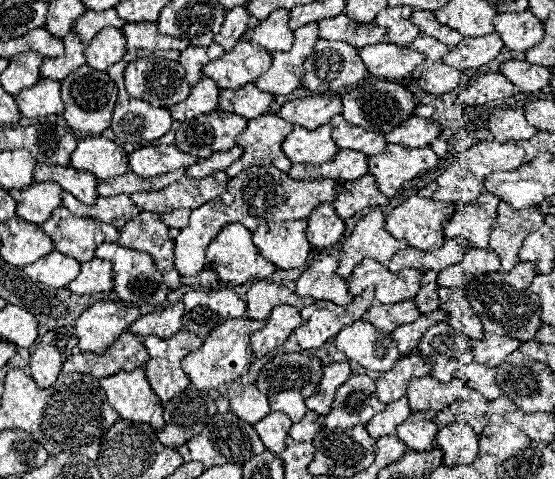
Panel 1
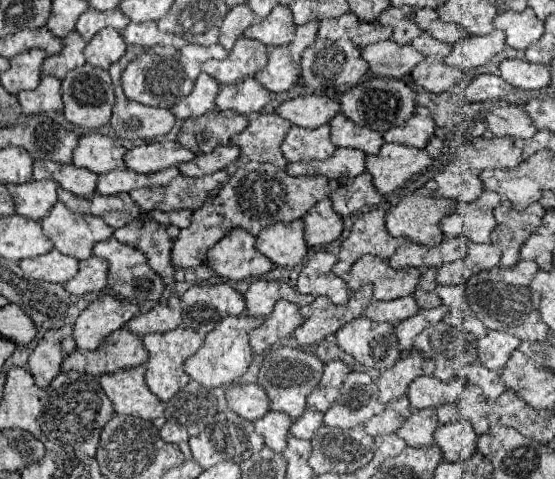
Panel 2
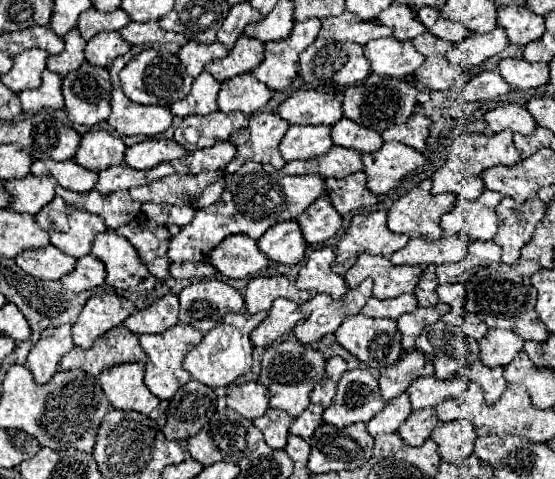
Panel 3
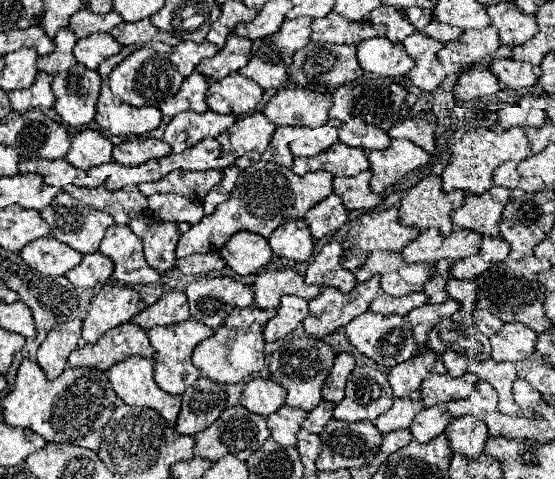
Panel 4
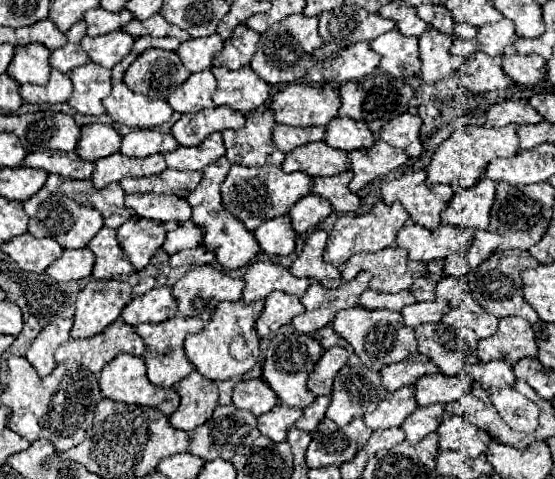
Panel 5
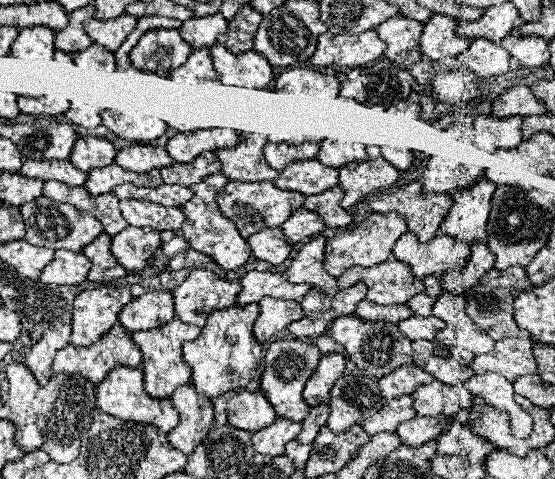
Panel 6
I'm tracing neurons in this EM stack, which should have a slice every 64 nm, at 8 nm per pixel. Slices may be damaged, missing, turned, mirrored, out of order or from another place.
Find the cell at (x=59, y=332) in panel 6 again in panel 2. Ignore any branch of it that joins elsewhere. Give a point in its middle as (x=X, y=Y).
(x=45, y=362)

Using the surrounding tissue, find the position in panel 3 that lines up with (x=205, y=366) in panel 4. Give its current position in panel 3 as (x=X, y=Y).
(x=195, y=368)

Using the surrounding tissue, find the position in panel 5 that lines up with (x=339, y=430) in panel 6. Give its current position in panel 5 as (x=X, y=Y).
(x=341, y=420)

